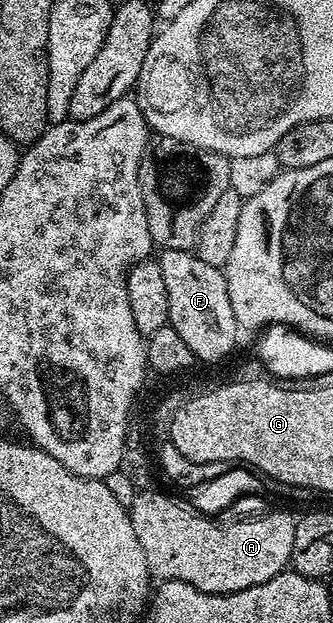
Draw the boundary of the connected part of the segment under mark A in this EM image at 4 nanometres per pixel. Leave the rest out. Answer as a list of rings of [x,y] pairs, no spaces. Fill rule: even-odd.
[[[142,490],[137,493],[138,497],[134,501],[129,501],[128,511],[132,530],[136,530],[136,538],[140,542],[140,547],[144,549],[144,558],[148,558],[151,577],[159,581],[179,580],[188,582],[196,586],[196,590],[201,592],[211,592],[212,594],[228,594],[236,590],[248,590],[248,586],[260,586],[260,582],[268,582],[268,578],[276,578],[276,574],[287,571],[290,559],[292,558],[292,542],[296,542],[296,520],[286,512],[270,512],[267,516],[262,516],[259,520],[238,520],[235,524],[217,524],[218,520],[209,515],[201,513],[196,506],[190,504],[186,498],[177,500],[174,496],[169,496],[166,492],[154,492],[155,490]]]

